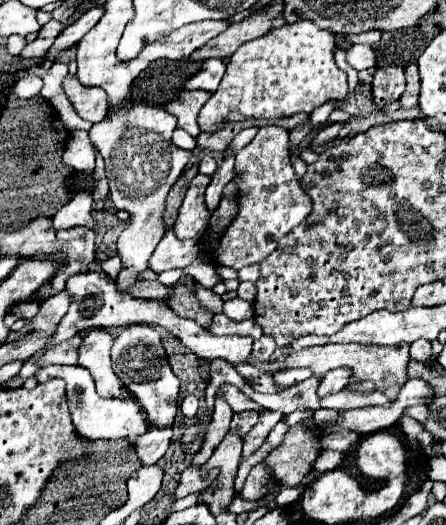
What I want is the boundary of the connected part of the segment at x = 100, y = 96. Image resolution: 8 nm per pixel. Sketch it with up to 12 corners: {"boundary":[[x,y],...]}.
{"boundary":[[67,75],[63,91],[83,119],[99,123],[109,103],[101,87]]}

